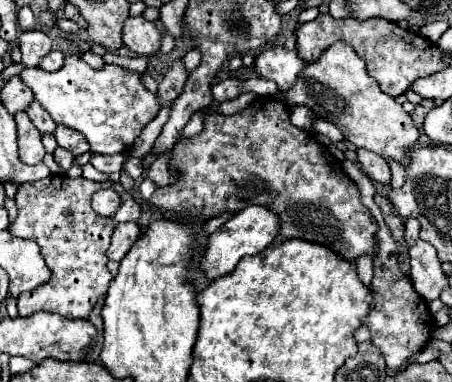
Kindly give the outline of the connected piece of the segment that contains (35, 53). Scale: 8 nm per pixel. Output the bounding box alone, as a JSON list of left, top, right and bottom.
[18,31,52,67]

